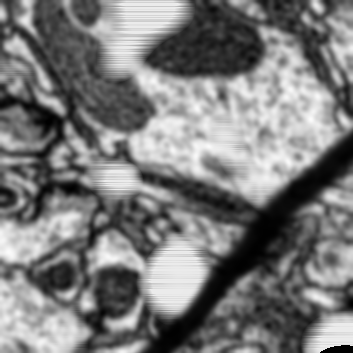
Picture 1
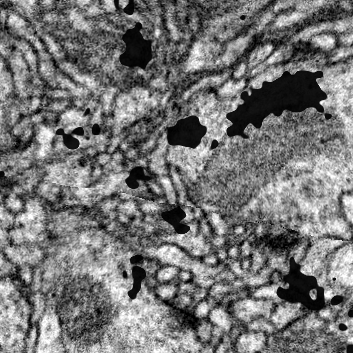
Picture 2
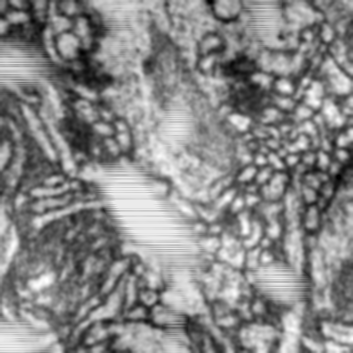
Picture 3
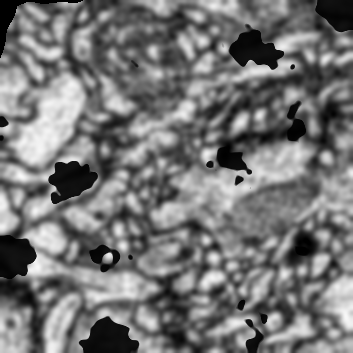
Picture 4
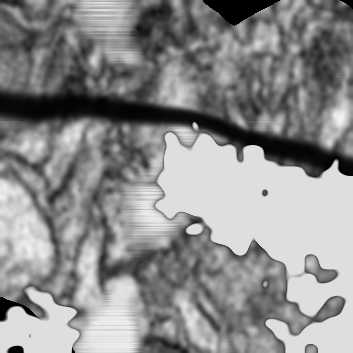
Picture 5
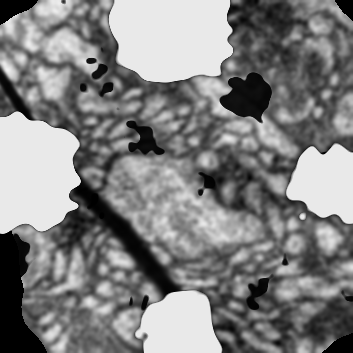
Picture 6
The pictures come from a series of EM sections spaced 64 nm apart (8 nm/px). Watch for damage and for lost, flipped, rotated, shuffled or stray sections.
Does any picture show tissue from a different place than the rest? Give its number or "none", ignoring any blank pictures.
1

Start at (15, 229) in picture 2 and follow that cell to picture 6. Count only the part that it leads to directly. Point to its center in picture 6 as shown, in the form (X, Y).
(55, 84)

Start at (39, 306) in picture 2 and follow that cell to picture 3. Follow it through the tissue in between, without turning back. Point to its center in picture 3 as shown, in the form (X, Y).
(333, 350)

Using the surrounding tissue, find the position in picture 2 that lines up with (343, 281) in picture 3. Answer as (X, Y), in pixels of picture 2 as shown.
(91, 303)

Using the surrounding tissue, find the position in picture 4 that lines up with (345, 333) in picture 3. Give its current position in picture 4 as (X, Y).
(56, 326)

